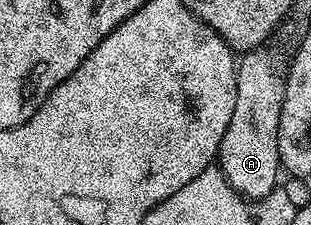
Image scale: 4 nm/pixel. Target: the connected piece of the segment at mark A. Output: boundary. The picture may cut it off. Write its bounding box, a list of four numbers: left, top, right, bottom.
[217,49,287,201]

